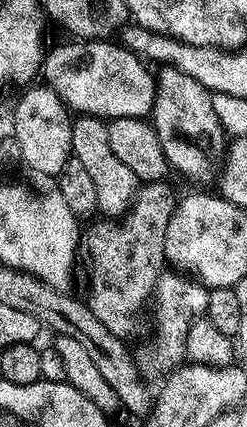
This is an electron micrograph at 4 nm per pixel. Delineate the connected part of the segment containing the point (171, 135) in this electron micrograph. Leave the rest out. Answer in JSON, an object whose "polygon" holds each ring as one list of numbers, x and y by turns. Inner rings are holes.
{"polygon":[[162,68,156,74,156,89,151,122,172,170,179,169,185,173,190,168,201,169,207,166,209,161,219,158,222,153,224,156,227,134,215,114,212,92,185,73,171,68],[191,157,195,157,196,161]]}

